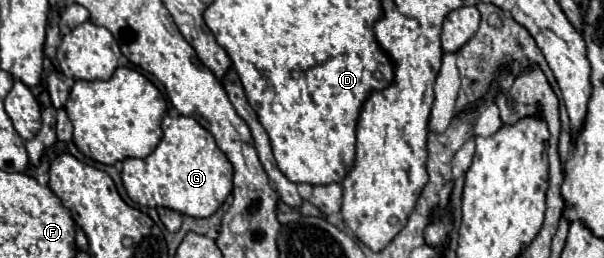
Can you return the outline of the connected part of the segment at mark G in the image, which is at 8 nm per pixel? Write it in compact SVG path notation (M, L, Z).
M164 117L162 141L144 159L126 159L122 183L134 203L166 207L190 217L210 217L232 191L232 163L218 149L210 131L192 117Z

